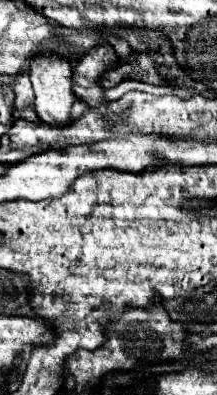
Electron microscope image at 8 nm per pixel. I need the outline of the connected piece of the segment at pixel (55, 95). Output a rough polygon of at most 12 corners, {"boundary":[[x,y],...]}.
{"boundary":[[57,53],[31,59],[35,111],[69,123],[77,99],[71,65]]}

